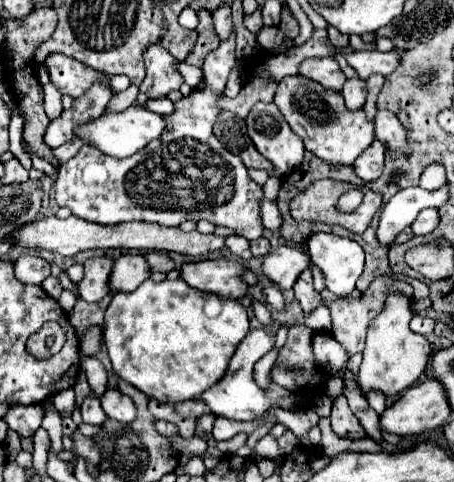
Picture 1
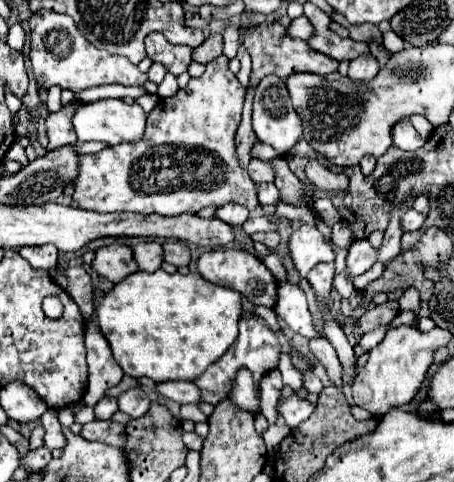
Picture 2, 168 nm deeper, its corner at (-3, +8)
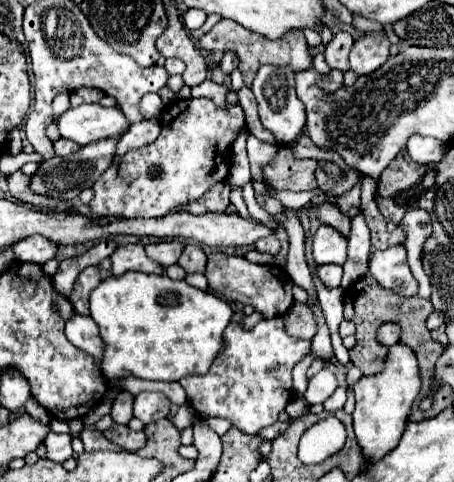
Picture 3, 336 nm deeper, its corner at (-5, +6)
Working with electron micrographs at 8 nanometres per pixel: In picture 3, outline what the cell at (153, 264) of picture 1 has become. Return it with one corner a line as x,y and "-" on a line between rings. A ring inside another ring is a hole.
186,244
184,252
178,260
178,264
190,274
190,272
204,272
206,268
206,254
196,244

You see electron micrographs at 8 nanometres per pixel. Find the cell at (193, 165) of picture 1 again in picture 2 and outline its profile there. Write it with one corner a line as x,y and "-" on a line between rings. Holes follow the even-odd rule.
214,58
200,78
192,78
184,90
178,90
178,94
164,98
150,112
142,140
136,140
134,144
118,144
98,154
84,154
80,160
80,176
74,184
72,198
80,204
80,208
94,212
138,212
178,216
184,212
196,214
204,206
224,206
228,202
238,202
248,210
254,210
258,206
254,182
248,180
248,174
240,168
240,164
236,164
234,148
234,136
242,118
244,96
246,88
228,70
228,58

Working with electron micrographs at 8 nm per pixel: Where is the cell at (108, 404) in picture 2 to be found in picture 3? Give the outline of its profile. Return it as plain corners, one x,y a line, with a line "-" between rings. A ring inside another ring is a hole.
128,392
120,394
114,400
114,404
110,408
110,416
116,424
128,424
128,420
132,418
132,400
134,400
134,396

